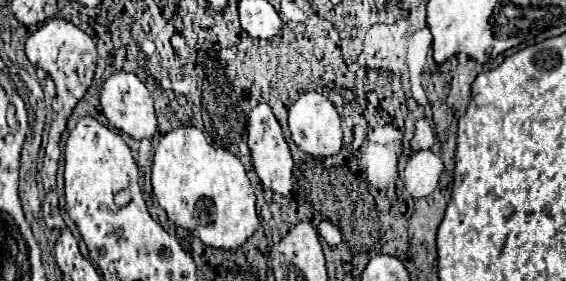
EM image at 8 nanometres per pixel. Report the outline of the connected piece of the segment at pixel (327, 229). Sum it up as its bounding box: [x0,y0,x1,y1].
[317,221,341,249]

